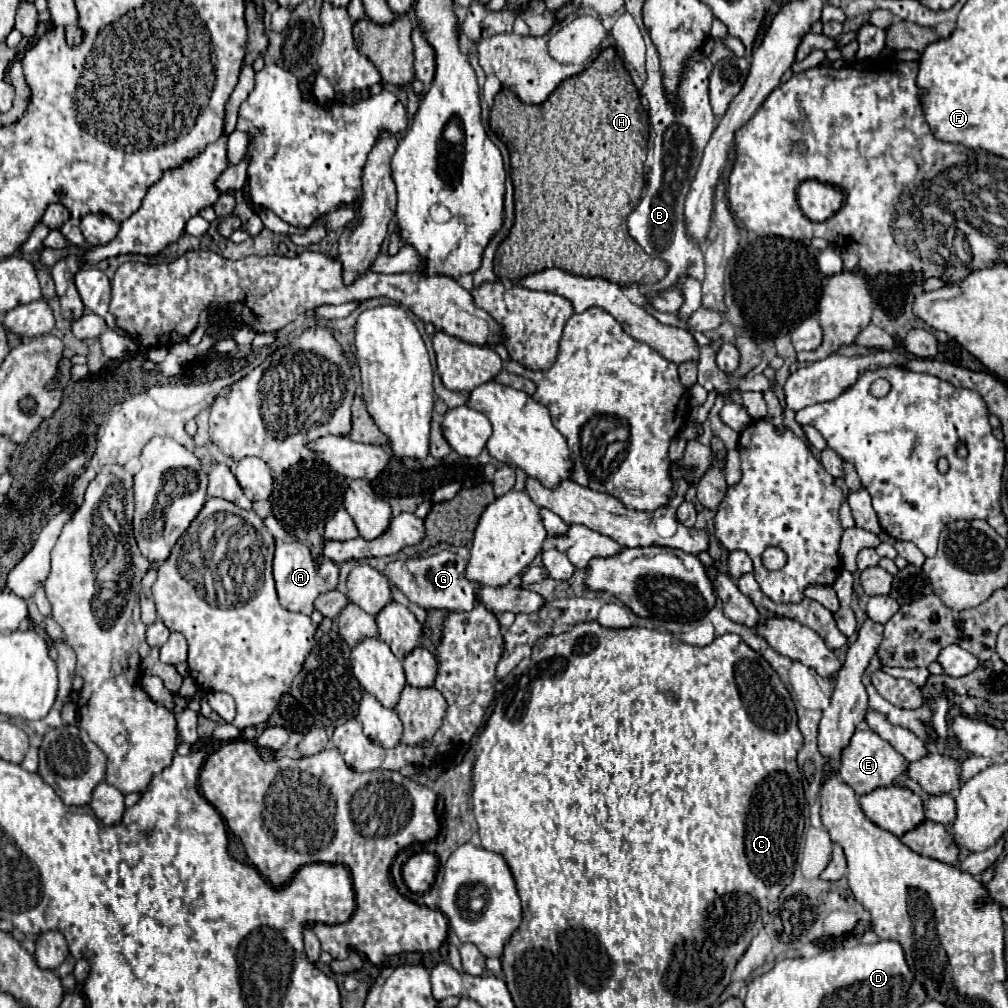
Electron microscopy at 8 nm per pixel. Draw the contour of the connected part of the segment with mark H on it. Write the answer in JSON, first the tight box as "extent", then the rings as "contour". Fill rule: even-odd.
{"extent":[490,48,668,286],"contour":[[[614,48],[602,50],[584,72],[564,80],[544,104],[524,104],[510,88],[502,88],[490,112],[490,128],[510,148],[510,178],[514,184],[514,226],[494,254],[498,278],[516,282],[552,266],[576,276],[598,276],[618,286],[630,286],[632,282],[652,284],[666,276],[668,262],[646,254],[626,230],[626,218],[638,206],[646,184],[644,162],[650,124],[640,104],[640,94],[618,54],[614,72]]]}

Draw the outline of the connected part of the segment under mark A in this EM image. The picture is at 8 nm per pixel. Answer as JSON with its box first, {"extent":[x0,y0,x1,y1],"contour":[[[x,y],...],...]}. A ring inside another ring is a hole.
{"extent":[274,542,340,614],"contour":[[[278,542],[275,545],[274,552],[274,580],[276,590],[278,590],[278,598],[280,604],[290,610],[290,612],[300,612],[300,614],[312,614],[314,612],[314,600],[328,592],[328,590],[336,590],[338,588],[338,578],[340,578],[340,568],[320,556],[318,560],[312,556],[310,548],[300,544],[300,542]]]}

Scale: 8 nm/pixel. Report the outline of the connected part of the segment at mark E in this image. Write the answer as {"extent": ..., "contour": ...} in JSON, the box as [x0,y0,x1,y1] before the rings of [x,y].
{"extent":[840,730,908,796],"contour":[[[856,730],[848,748],[842,752],[842,766],[840,766],[840,780],[846,782],[856,796],[870,794],[876,788],[886,788],[886,786],[896,786],[898,778],[906,774],[908,760],[896,752],[886,740],[882,740],[876,732],[872,730]]]}

